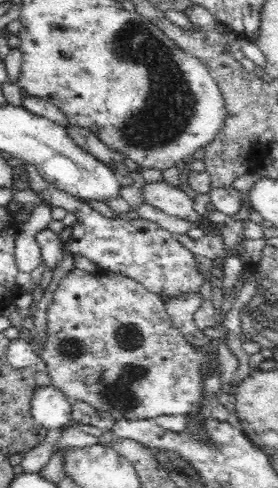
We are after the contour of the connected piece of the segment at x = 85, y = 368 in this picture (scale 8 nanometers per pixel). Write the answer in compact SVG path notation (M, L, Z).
M74 268L71 272L68 272L62 280L60 280L60 285L56 288L54 292L54 300L52 304L48 306L48 338L46 338L46 346L44 350L40 352L40 358L48 364L46 372L50 374L52 378L52 386L56 387L56 390L60 390L61 394L64 394L65 398L74 404L76 400L84 400L88 404L92 404L94 408L102 410L102 412L110 412L114 418L115 422L119 420L146 420L154 419L156 416L180 416L191 414L191 412L198 411L202 402L208 396L208 391L206 391L206 382L209 378L209 371L214 371L214 375L219 375L219 360L217 355L217 344L218 339L209 338L209 343L204 347L204 345L194 345L190 344L188 337L184 336L180 332L179 327L168 315L167 309L163 300L160 299L156 294L148 291L140 282L128 279L123 275L113 275L113 274L97 274L88 273L84 270L79 270Z

